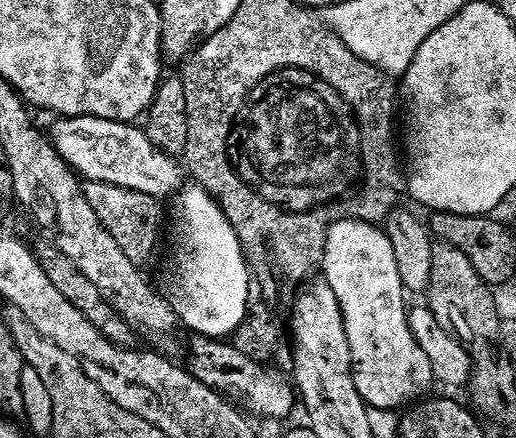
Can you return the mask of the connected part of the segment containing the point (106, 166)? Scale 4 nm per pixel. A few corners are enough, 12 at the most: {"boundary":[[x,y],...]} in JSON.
{"boundary":[[56,122],[54,149],[78,177],[158,198],[178,161],[132,123]]}

